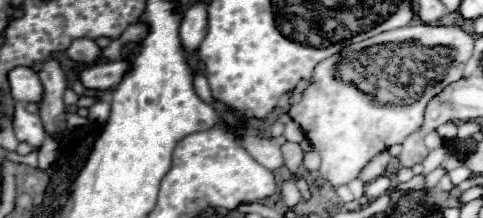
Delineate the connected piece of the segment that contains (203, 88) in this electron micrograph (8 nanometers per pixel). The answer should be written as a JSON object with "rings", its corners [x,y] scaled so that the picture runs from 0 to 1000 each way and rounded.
{"rings":[[[404,339],[404,349],[400,349],[400,404],[404,404],[408,440],[412,440],[420,468],[429,468],[429,477],[441,477],[441,468],[445,468],[445,450],[437,440],[437,404],[433,404],[433,385],[429,385],[429,358],[424,358],[420,339]]]}

